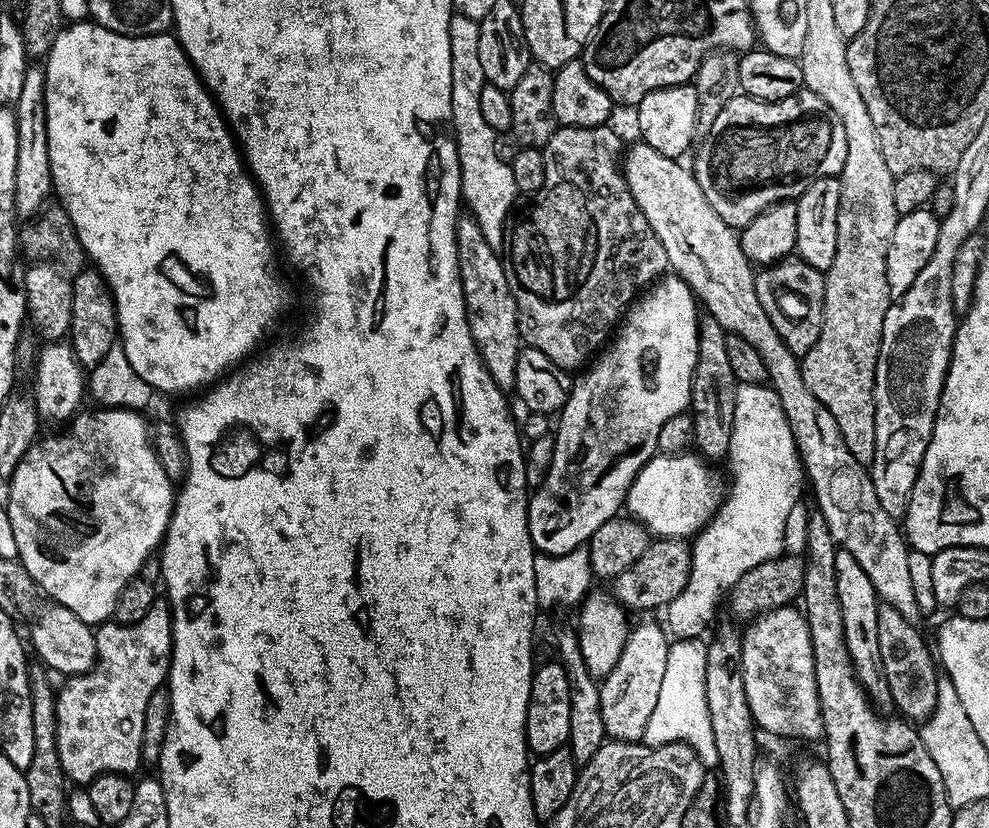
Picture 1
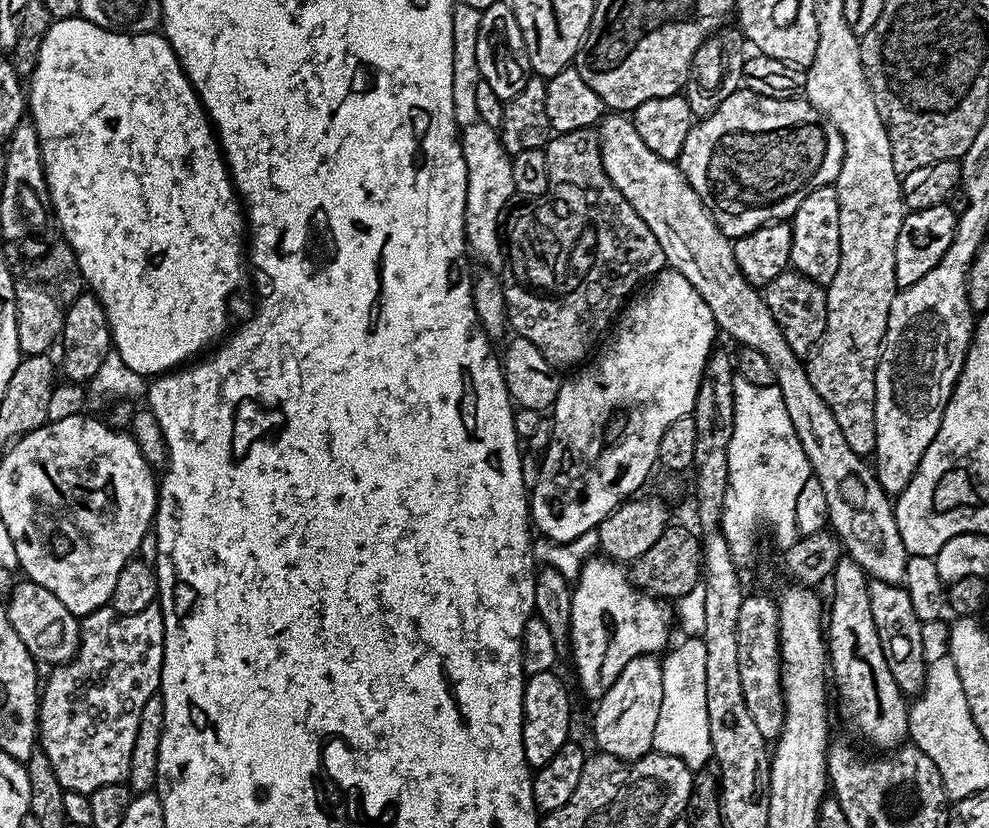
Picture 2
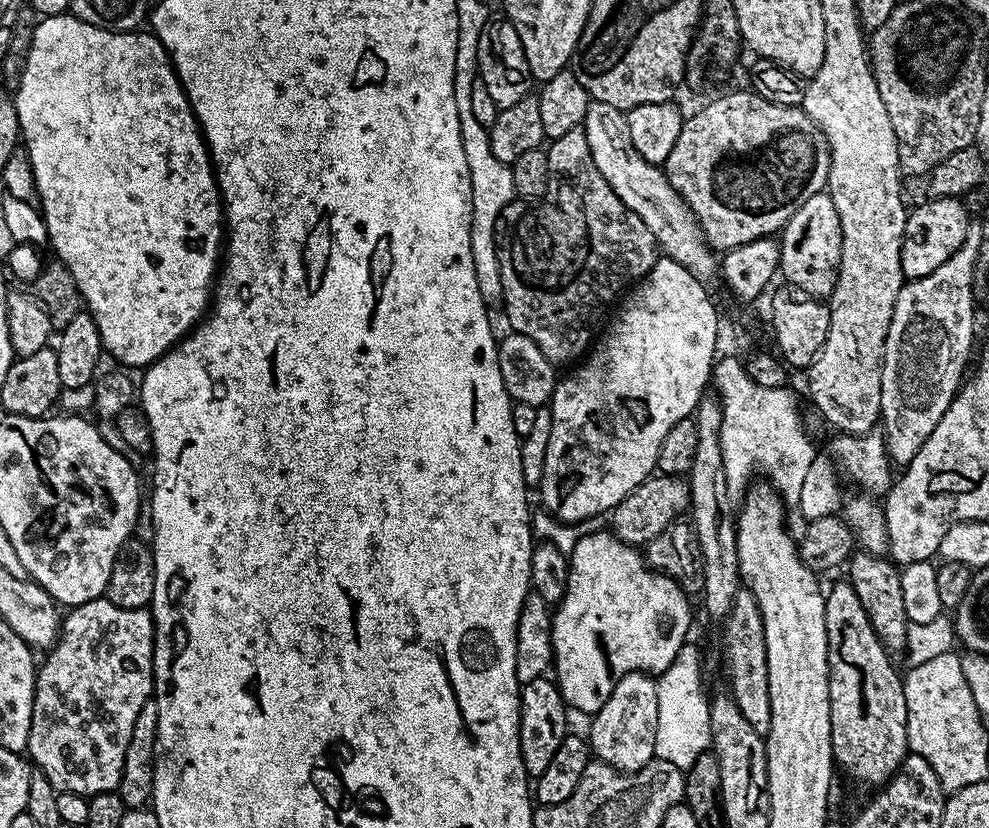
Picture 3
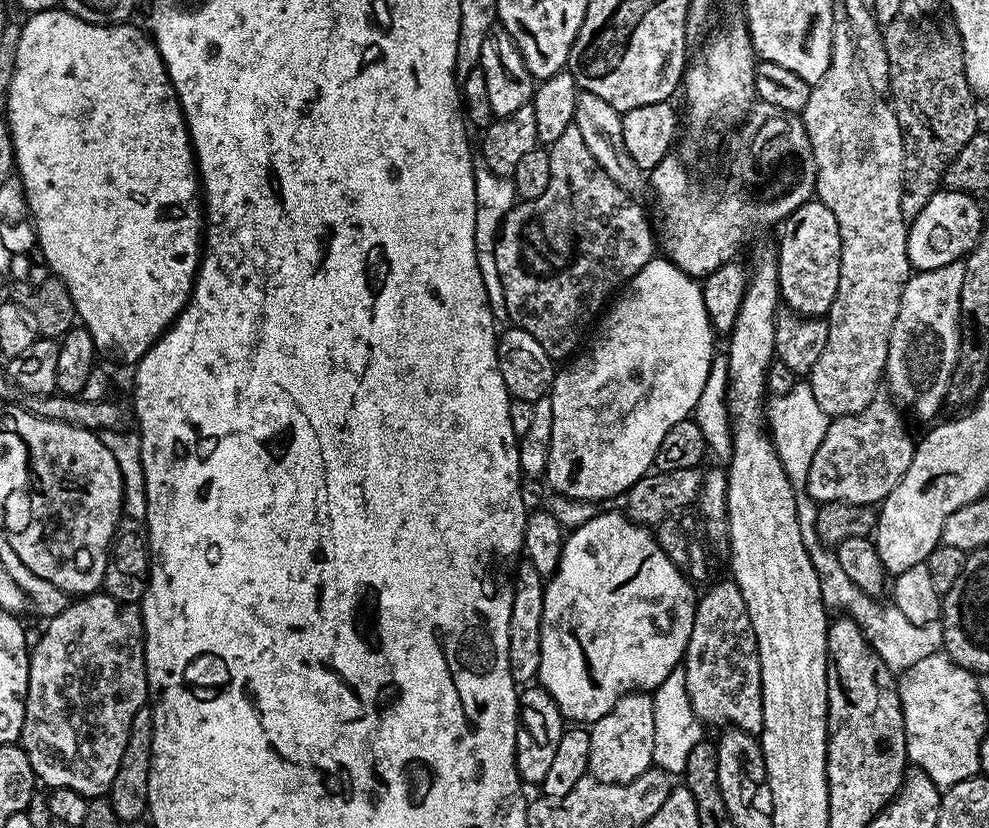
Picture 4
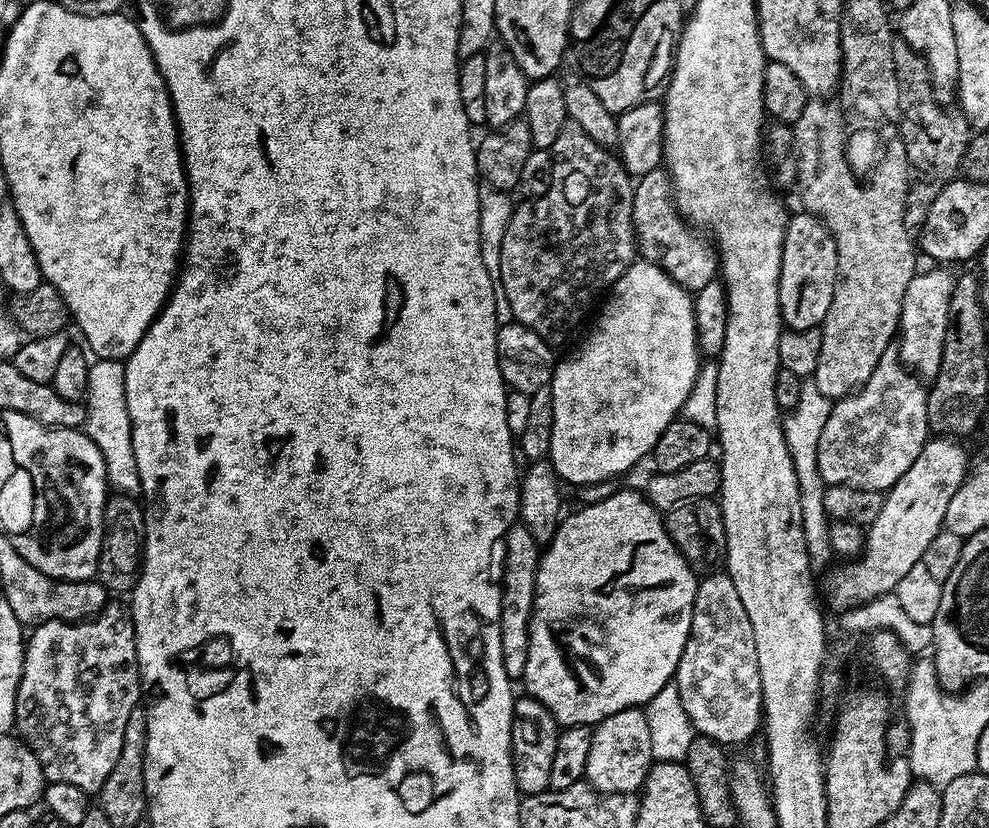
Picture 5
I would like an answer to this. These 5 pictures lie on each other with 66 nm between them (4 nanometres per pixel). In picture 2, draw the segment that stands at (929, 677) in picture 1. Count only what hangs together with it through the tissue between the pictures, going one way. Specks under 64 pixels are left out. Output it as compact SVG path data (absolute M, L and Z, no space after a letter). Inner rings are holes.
M869 579L870 614L874 616L874 630L878 630L878 642L882 642L882 654L886 654L886 666L898 682L898 690L905 697L915 698L924 689L924 679L929 663L923 656L923 624L914 614L910 594L902 586Z

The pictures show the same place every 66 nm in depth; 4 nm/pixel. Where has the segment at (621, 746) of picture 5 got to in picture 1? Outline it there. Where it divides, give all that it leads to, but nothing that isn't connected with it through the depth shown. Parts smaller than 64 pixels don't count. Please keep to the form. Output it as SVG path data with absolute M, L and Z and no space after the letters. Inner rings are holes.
M640 624L631 629L626 646L610 674L603 677L600 684L600 701L602 702L602 722L604 731L613 740L624 740L627 744L643 741L646 734L646 722L650 722L650 713L658 702L658 693L662 690L662 677L666 674L666 658L670 651L669 633L656 624Z

